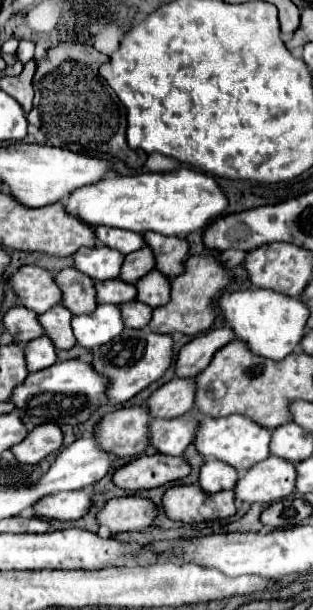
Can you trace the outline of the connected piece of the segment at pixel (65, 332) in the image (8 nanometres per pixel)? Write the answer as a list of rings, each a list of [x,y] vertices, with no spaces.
[[[55,304],[53,308],[49,308],[47,312],[43,312],[41,316],[37,316],[39,324],[43,326],[47,338],[55,344],[55,348],[59,350],[69,350],[75,346],[73,340],[73,330],[69,326],[69,320],[73,318],[73,314],[63,308],[61,304]]]

